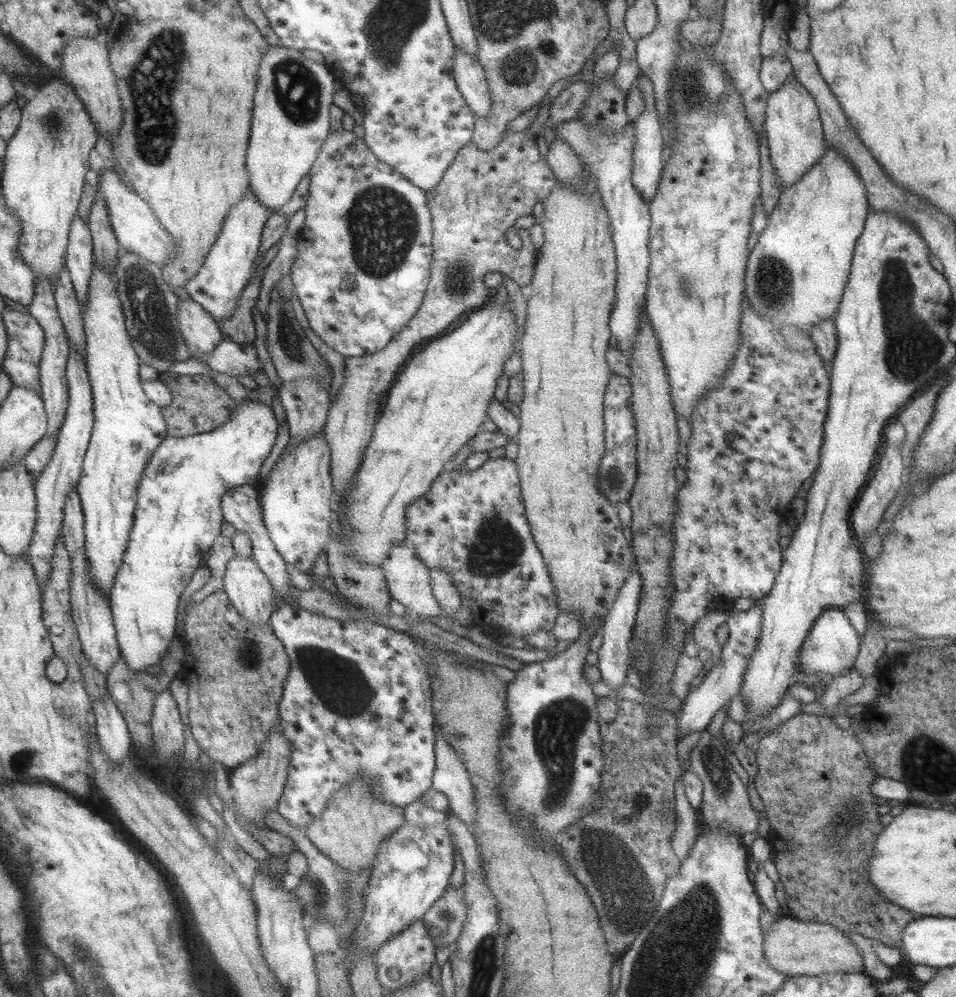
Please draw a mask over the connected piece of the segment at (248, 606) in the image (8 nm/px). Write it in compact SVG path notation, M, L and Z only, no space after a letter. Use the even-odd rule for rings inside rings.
M233 556L226 565L223 591L233 608L251 624L270 622L274 590L250 557Z

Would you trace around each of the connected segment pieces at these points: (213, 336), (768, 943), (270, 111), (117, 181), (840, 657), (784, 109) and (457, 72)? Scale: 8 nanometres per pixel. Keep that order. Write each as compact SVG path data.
M191 299L178 301L176 315L190 358L199 360L200 354L211 352L222 339L219 325L214 318Z
M784 915L775 920L761 936L766 963L777 972L788 976L819 976L835 972L864 972L860 950L851 940L827 923L805 923Z
M268 46L257 72L253 120L245 154L252 196L270 212L290 201L295 187L317 160L329 130L329 106L336 76L323 64L305 59L296 49Z
M101 168L98 171L98 182L99 186L96 186L98 196L106 202L109 222L119 248L139 255L158 267L166 265L176 248L169 233L152 213L151 207L139 195L131 192L119 175L111 169Z
M831 607L817 616L807 636L802 640L796 659L797 668L794 672L793 684L799 684L804 676L835 676L852 668L859 650L860 639L857 632L845 617L840 607Z
M786 81L766 98L764 131L769 150L770 164L774 168L776 180L781 183L781 191L795 183L821 157L826 142L822 133L822 122L813 97L798 81Z
M455 49L453 76L464 101L474 118L490 115L491 95L484 68L477 58Z

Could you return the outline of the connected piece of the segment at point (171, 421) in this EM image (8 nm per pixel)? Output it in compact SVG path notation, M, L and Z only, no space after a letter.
M209 375L178 376L178 385L169 389L171 403L161 407L165 420L166 436L182 437L192 434L209 433L221 424L229 421L235 411L235 401L225 393Z

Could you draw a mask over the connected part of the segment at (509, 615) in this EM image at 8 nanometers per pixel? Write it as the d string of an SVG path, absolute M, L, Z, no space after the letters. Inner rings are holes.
M497 458L495 460L487 459L485 462L483 462L482 466L479 466L477 470L472 471L465 471L463 469L461 470L449 470L445 469L441 471L437 477L433 479L433 482L430 484L430 487L421 495L418 496L415 500L412 500L412 503L408 504L408 507L405 511L405 529L407 529L407 532L405 532L405 540L409 543L409 546L411 546L414 549L414 554L418 556L418 559L429 569L433 568L440 568L445 574L448 574L448 577L450 578L450 581L452 582L452 585L455 586L457 589L459 598L460 598L460 605L469 612L469 616L471 617L471 625L472 626L478 626L480 629L486 633L490 634L493 637L493 643L495 651L499 649L499 653L502 653L500 651L500 646L505 644L507 641L511 641L515 643L515 641L521 642L522 636L526 636L526 634L531 634L532 632L537 632L538 630L544 630L545 632L550 632L553 628L556 616L558 615L558 608L556 607L556 604L554 603L554 594L553 594L553 585L551 584L548 570L546 569L546 566L544 565L544 560L542 559L541 553L539 552L539 549L537 548L537 545L534 543L533 537L530 534L530 527L527 523L525 511L524 511L524 504L521 498L521 491L520 491L520 480L518 477L517 472L517 466L515 465L515 462L503 458Z

